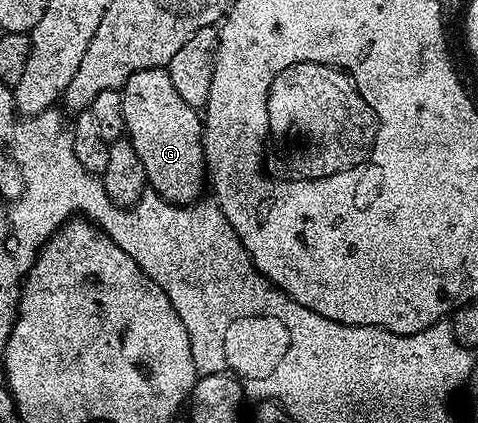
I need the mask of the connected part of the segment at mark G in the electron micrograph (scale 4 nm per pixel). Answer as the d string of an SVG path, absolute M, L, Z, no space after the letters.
M151 67L150 69L142 69L138 73L134 73L127 79L122 88L122 113L126 117L126 125L124 130L126 137L134 145L134 153L138 153L138 158L142 160L142 165L146 169L146 177L148 178L148 187L155 194L160 195L168 203L179 203L181 205L191 205L201 198L206 191L206 164L204 162L204 125L202 115L199 110L190 105L186 105L186 101L182 101L182 96L178 94L178 89L174 89L174 81L170 81L170 73L162 67Z

